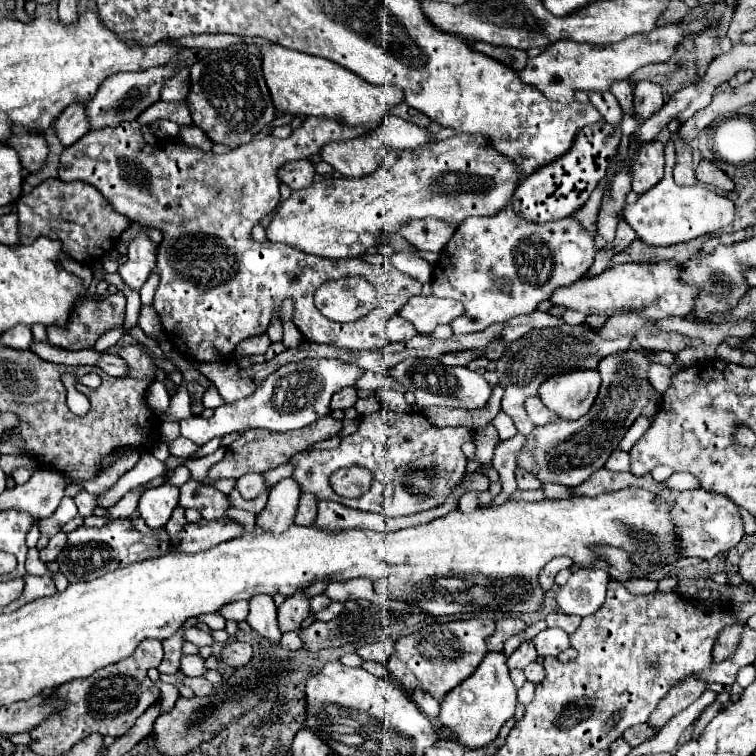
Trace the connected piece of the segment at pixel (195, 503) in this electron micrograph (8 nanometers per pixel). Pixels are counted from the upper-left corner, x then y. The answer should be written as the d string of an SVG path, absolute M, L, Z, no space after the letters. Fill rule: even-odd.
M192 479L180 487L180 505L184 509L198 509L202 517L210 521L224 519L226 511L230 509L228 495L220 493L216 487L204 487Z

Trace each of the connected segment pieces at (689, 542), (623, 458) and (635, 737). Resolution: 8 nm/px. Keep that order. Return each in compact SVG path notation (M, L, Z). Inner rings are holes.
M704 489L694 491L664 491L658 495L658 503L672 503L672 519L678 525L678 537L682 545L684 557L702 557L712 559L718 553L724 553L740 543L744 537L742 517L738 513L738 505L720 493L710 493Z
M616 449L616 451L608 457L608 461L606 461L604 467L606 467L608 471L616 471L616 473L628 471L628 469L630 469L630 457L628 457L628 453L622 453L620 449Z
M640 723L626 729L626 733L622 733L622 739L628 741L630 747L638 747L642 741L646 741L646 733L650 733L650 729L646 729L646 723Z

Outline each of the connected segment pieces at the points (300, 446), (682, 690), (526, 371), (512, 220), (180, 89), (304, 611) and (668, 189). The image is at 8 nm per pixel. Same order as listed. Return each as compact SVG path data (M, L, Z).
M330 415L320 417L316 423L312 423L308 427L302 427L302 429L296 429L296 431L286 431L286 433L272 433L272 431L266 431L266 429L250 429L248 433L244 433L238 441L234 441L226 449L226 455L224 455L224 459L220 463L210 467L206 485L212 485L214 481L224 479L224 477L238 479L238 477L246 475L246 473L264 473L268 469L274 469L274 467L278 467L282 463L288 463L294 453L300 453L300 451L312 447L318 441L332 439L340 431L342 431L342 421L338 421L338 419L330 417Z
M686 677L686 681L680 681L678 685L674 685L668 695L658 703L658 707L654 709L654 713L650 715L650 719L646 721L656 733L680 711L684 711L690 703L694 703L704 691L706 691L708 683L698 679L698 677Z
M564 325L560 329L546 329L524 335L522 339L510 343L510 349L506 349L506 353L496 361L496 373L500 377L498 385L504 389L502 411L512 417L516 429L522 435L528 435L536 425L530 421L524 409L524 401L526 397L538 393L538 387L542 385L542 381L546 381L546 377L552 377L554 373L564 373L566 369L594 369L602 357L626 349L630 341L630 337L606 341L596 331L584 329L582 325L574 329Z
M508 205L494 217L466 217L466 221L462 221L434 265L432 293L464 303L466 313L450 323L454 333L476 333L484 331L492 323L506 323L512 317L536 311L538 305L546 301L554 289L572 285L574 281L582 279L582 275L594 263L596 253L598 249L594 237L588 235L588 231L574 215L548 223L530 223L518 217Z
M180 71L176 77L168 79L162 89L162 101L184 101L190 89L188 71Z
M302 589L286 597L286 601L277 608L278 627L282 633L298 631L308 615L310 615L310 597Z
M667 127L662 129L657 138L664 139L664 177L662 181L658 181L658 185L654 185L650 191L640 195L634 205L626 205L622 211L624 221L636 231L638 239L644 241L646 245L664 247L664 245L684 243L696 237L712 235L722 227L726 227L728 223L732 223L736 213L734 213L734 203L728 197L722 197L714 189L704 185L682 187L674 183L672 171L675 163L675 143Z

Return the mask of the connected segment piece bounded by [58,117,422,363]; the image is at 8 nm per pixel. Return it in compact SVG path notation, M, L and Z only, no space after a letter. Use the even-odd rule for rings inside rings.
M306 117L304 125L296 129L288 139L264 137L254 139L248 145L240 145L238 149L214 155L212 151L204 153L198 147L182 145L178 139L160 141L150 133L148 125L140 125L138 121L128 121L126 125L106 127L106 129L90 129L82 139L74 145L66 147L60 155L58 165L58 179L70 181L84 181L94 185L118 211L126 215L134 223L150 225L164 233L164 241L158 247L158 269L160 269L160 285L154 295L154 309L162 321L162 327L168 335L168 341L188 359L198 363L212 363L222 361L226 355L232 355L236 345L248 337L264 335L268 323L274 313L280 313L282 301L286 297L294 299L294 325L300 329L304 339L312 343L326 343L348 347L352 351L362 349L380 349L386 345L386 321L406 305L406 301L414 295L420 295L422 283L398 273L390 263L380 267L364 263L360 259L342 259L332 261L324 257L306 255L298 249L290 249L288 245L278 243L256 243L250 237L250 231L264 215L268 215L280 201L278 193L278 177L276 171L280 165L296 159L308 159L310 155L318 153L322 145L330 141L348 141L362 135L362 127L348 127L334 119L326 117ZM344 275L360 275L370 279L378 285L380 303L370 311L366 317L360 317L352 323L334 323L326 319L312 303L314 291L330 281Z

